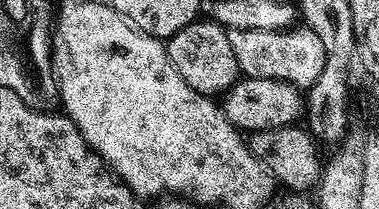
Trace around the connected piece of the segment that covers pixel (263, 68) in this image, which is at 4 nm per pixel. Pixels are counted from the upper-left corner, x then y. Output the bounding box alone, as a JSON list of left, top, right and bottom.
[228,27,325,91]

